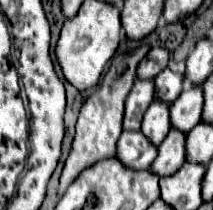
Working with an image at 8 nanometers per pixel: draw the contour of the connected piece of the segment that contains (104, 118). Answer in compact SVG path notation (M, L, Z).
M140 44L138 48L130 50L130 52L122 52L116 54L110 60L110 66L102 78L102 82L96 86L96 90L88 96L88 100L84 102L78 122L76 122L76 136L72 142L72 152L64 164L62 176L60 176L60 190L58 194L64 194L64 190L68 188L68 184L88 166L92 166L94 162L114 156L116 154L116 144L120 140L120 134L124 130L124 104L126 104L126 96L132 90L132 84L136 82L136 68L140 64L140 60L148 54L150 46L148 44Z

